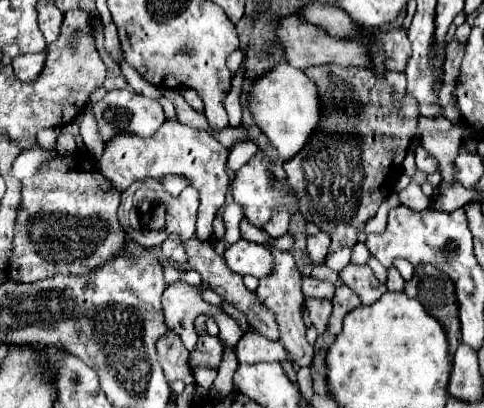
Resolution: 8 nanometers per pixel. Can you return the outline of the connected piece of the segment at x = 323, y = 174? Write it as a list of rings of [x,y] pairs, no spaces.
[[[328,64],[308,68],[306,74],[312,76],[320,88],[320,100],[324,104],[322,128],[312,136],[298,156],[284,162],[284,170],[288,174],[288,182],[298,194],[298,208],[304,220],[314,222],[322,232],[330,234],[330,252],[344,246],[352,248],[358,242],[358,234],[364,230],[364,224],[376,214],[382,200],[394,192],[394,182],[404,174],[402,160],[410,146],[410,142],[404,138],[410,138],[416,132],[416,122],[420,116],[418,102],[406,92],[404,72],[386,72],[384,76],[376,76],[366,68],[340,68]]]

